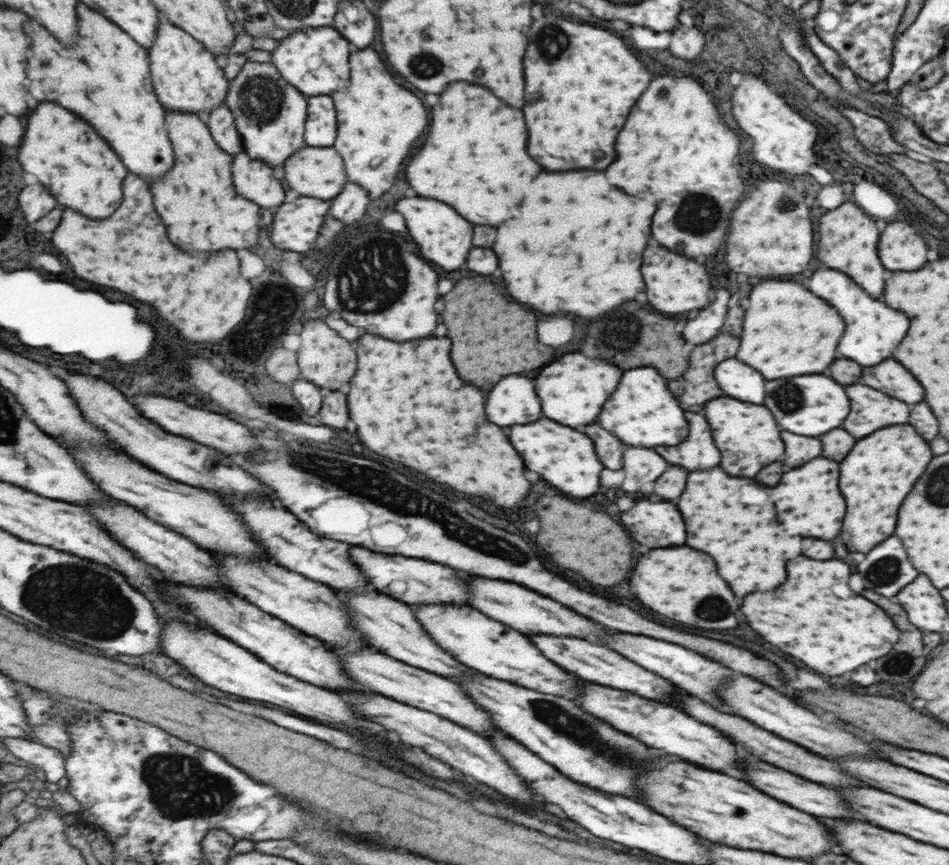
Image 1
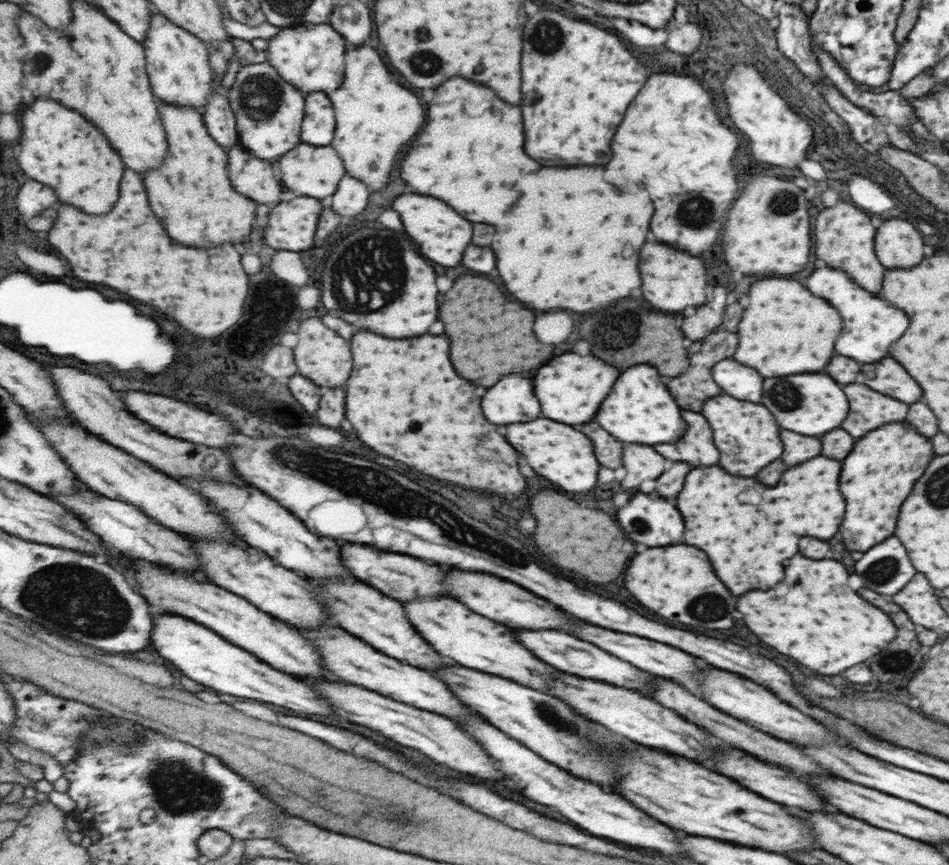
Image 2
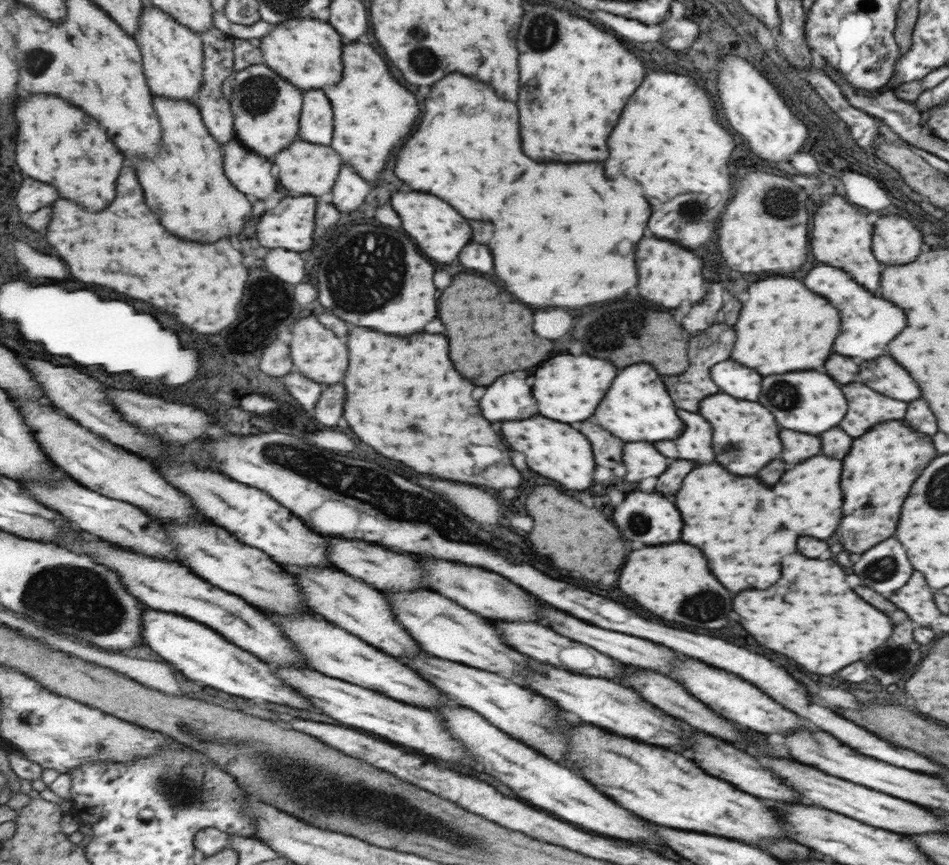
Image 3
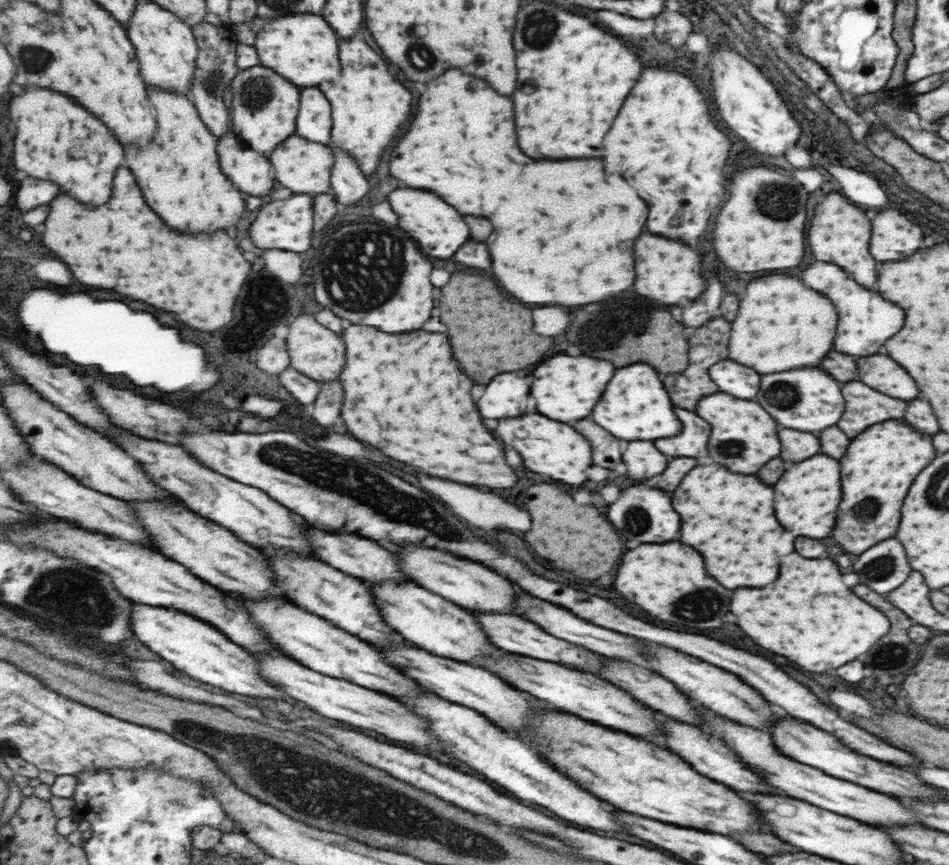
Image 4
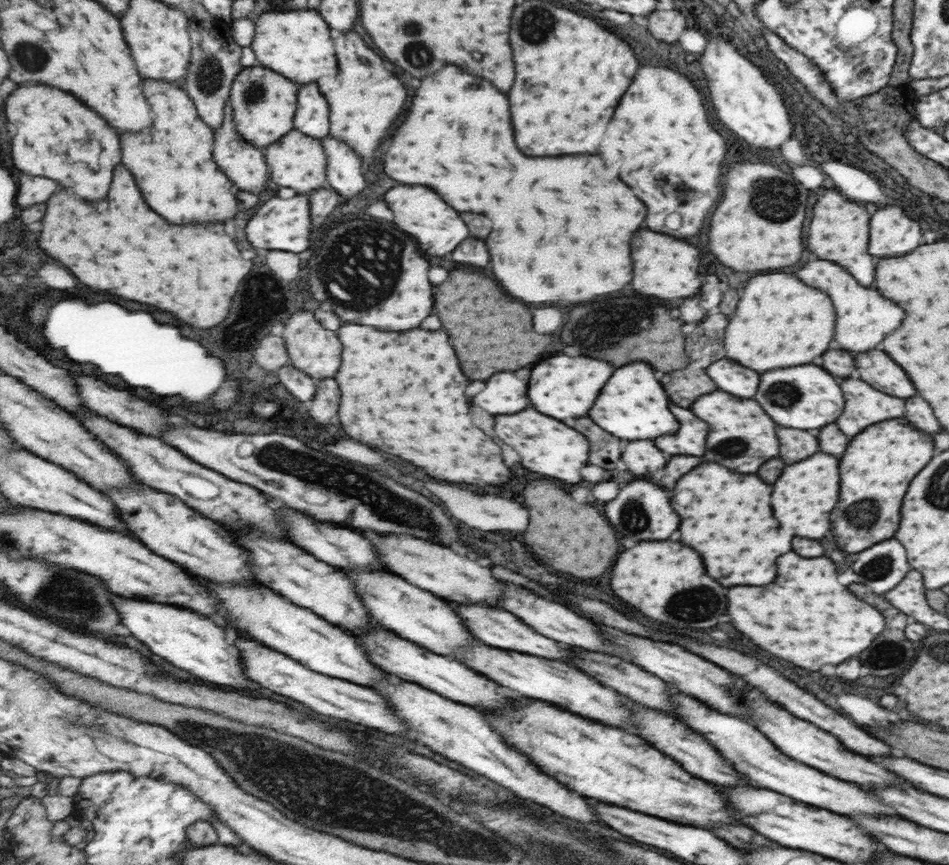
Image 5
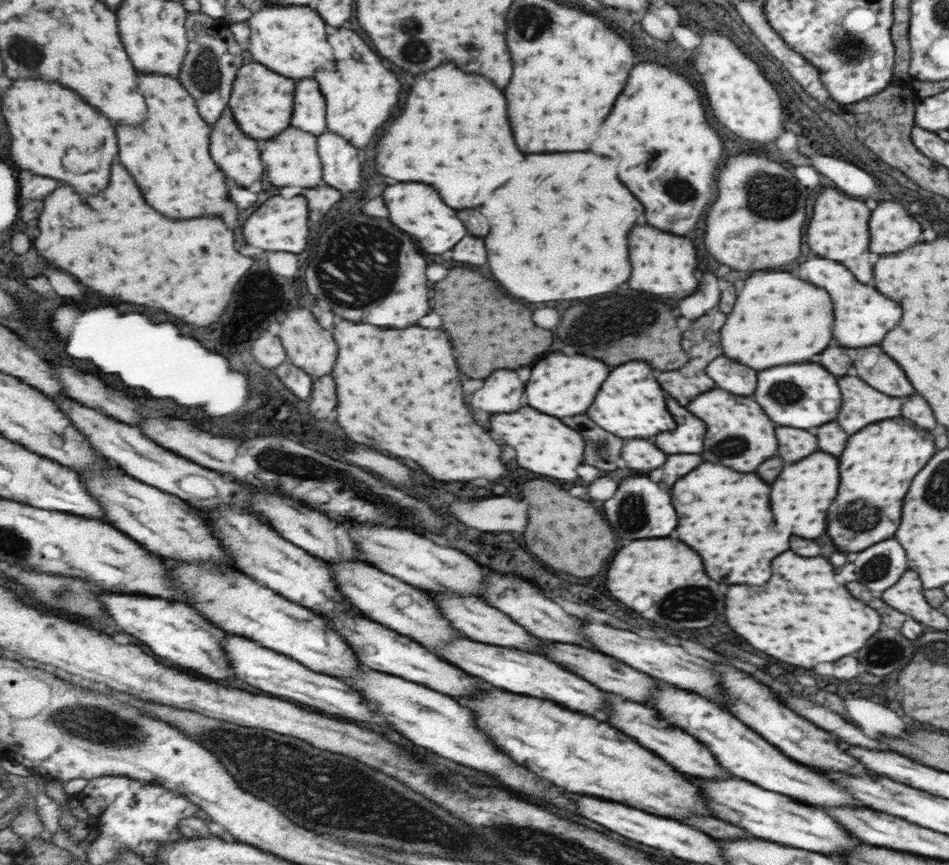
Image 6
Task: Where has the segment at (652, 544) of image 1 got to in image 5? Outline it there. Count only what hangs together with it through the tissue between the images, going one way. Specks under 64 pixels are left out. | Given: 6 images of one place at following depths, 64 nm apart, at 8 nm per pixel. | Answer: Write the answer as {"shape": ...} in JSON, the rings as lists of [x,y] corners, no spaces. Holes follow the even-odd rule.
{"shape":[[[631,480],[619,494],[605,502],[605,516],[617,532],[617,542],[623,548],[631,548],[639,540],[665,540],[677,530],[679,516],[669,506],[669,494],[645,480]]]}

